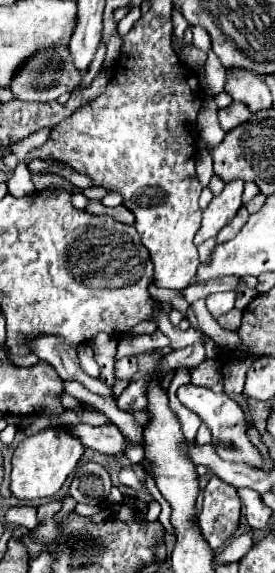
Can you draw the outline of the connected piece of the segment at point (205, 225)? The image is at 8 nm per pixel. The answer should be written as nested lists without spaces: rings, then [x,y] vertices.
[[[235,179],[231,183],[225,183],[225,189],[213,197],[209,207],[203,211],[203,223],[201,223],[201,229],[197,231],[197,239],[195,239],[197,245],[209,237],[215,237],[219,233],[219,229],[225,223],[229,223],[229,219],[233,219],[237,209],[243,205],[243,201],[241,201],[243,185],[245,185],[245,181]]]

